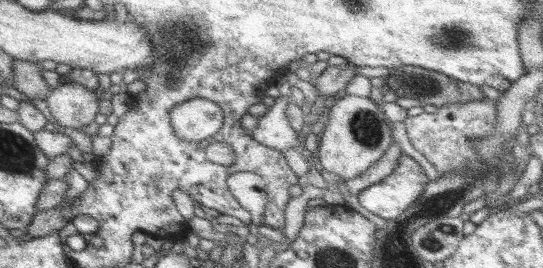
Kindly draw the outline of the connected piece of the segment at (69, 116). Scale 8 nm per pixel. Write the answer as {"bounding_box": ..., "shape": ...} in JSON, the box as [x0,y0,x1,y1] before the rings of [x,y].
{"bounding_box":[46,81,100,130],"shape":[[[65,81],[64,85],[60,83],[51,89],[46,98],[50,113],[58,125],[79,130],[94,123],[99,114],[100,101],[94,91]]]}

